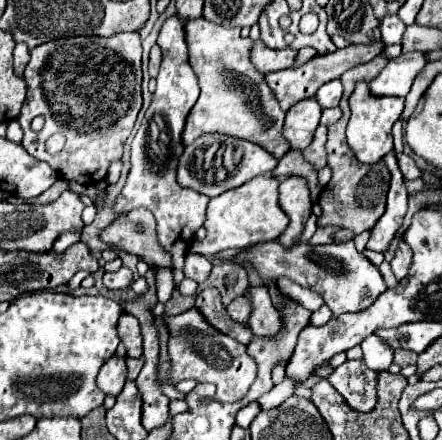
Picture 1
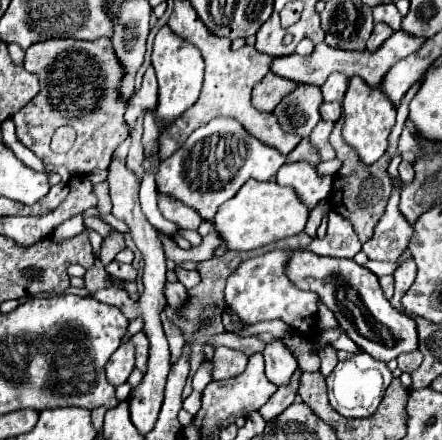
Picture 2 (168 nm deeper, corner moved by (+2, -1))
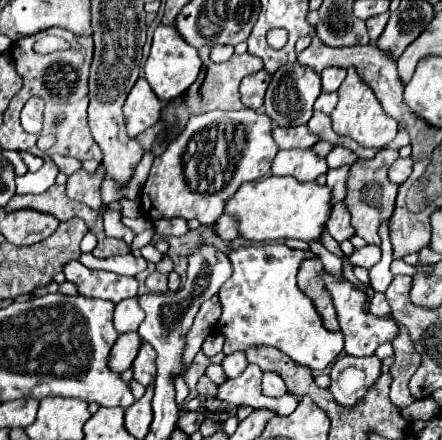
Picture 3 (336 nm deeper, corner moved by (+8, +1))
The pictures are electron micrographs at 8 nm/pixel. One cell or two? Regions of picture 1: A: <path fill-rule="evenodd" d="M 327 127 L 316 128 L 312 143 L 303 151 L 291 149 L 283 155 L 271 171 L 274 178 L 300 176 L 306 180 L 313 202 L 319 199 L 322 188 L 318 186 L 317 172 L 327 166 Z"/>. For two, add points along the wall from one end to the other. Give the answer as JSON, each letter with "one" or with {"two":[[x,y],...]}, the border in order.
{"A":{"two":[[302,151],[302,156],[317,171]]}}

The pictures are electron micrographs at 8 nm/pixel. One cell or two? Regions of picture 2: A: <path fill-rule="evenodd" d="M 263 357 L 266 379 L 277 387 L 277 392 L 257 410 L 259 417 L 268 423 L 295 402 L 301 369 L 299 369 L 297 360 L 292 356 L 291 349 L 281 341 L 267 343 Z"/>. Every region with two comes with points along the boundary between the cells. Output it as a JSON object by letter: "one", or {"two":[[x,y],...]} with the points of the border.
{"A":{"two":[[298,369],[291,375],[288,384],[277,387]]}}

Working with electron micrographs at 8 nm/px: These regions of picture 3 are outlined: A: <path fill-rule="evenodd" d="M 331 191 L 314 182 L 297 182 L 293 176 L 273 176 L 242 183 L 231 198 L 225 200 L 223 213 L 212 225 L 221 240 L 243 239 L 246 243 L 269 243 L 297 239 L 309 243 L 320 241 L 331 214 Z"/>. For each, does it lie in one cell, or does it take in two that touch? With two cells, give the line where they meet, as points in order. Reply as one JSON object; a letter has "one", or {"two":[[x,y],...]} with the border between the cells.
{"A":{"two":[[223,213],[230,216],[236,223],[236,235],[238,237]]}}

